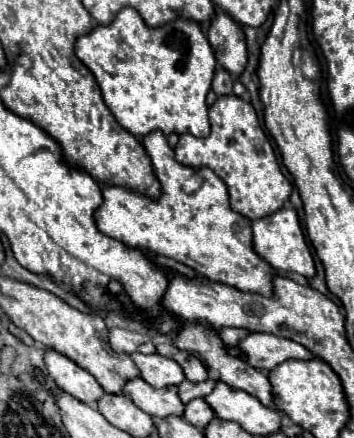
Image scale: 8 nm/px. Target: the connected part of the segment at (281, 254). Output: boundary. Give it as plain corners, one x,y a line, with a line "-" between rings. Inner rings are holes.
283,207
279,211
275,211
273,215
253,221
253,249
263,261
267,261
277,271
285,271
285,273
293,271
307,279
315,275
315,263
309,253
309,247
305,243
305,237
303,237
301,225
299,225
299,217
297,217
295,209
291,209
291,207

